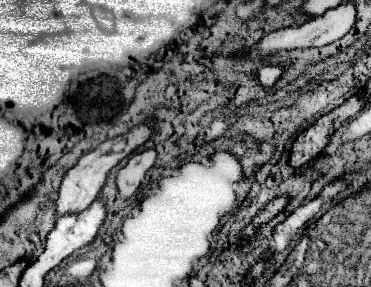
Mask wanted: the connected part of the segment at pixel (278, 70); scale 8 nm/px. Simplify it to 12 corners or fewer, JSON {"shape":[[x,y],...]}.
{"shape":[[264,65],[256,71],[260,87],[278,83],[284,67]]}

